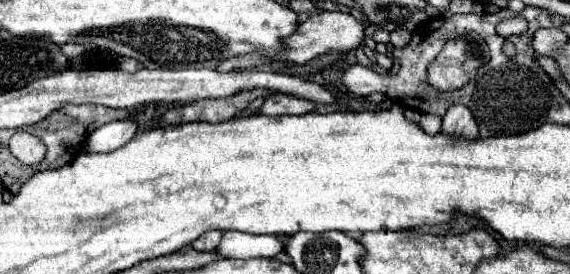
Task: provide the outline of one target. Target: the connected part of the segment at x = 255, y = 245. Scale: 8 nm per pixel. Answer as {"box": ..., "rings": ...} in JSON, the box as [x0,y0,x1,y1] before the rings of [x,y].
{"box":[218,232,284,258],"rings":[[[226,232],[218,254],[220,258],[274,258],[284,250],[284,244],[276,236],[256,236]]]}

